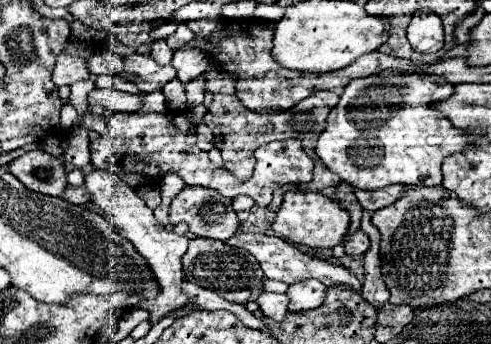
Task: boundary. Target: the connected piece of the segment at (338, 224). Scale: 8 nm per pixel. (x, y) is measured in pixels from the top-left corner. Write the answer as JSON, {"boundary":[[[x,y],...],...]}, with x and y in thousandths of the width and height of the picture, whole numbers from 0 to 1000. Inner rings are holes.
{"boundary":[[[585,555],[576,567],[576,596],[556,642],[556,672],[601,712],[625,712],[637,724],[682,718],[699,706],[711,666],[711,613],[695,602],[686,578],[674,578],[646,555]]]}

